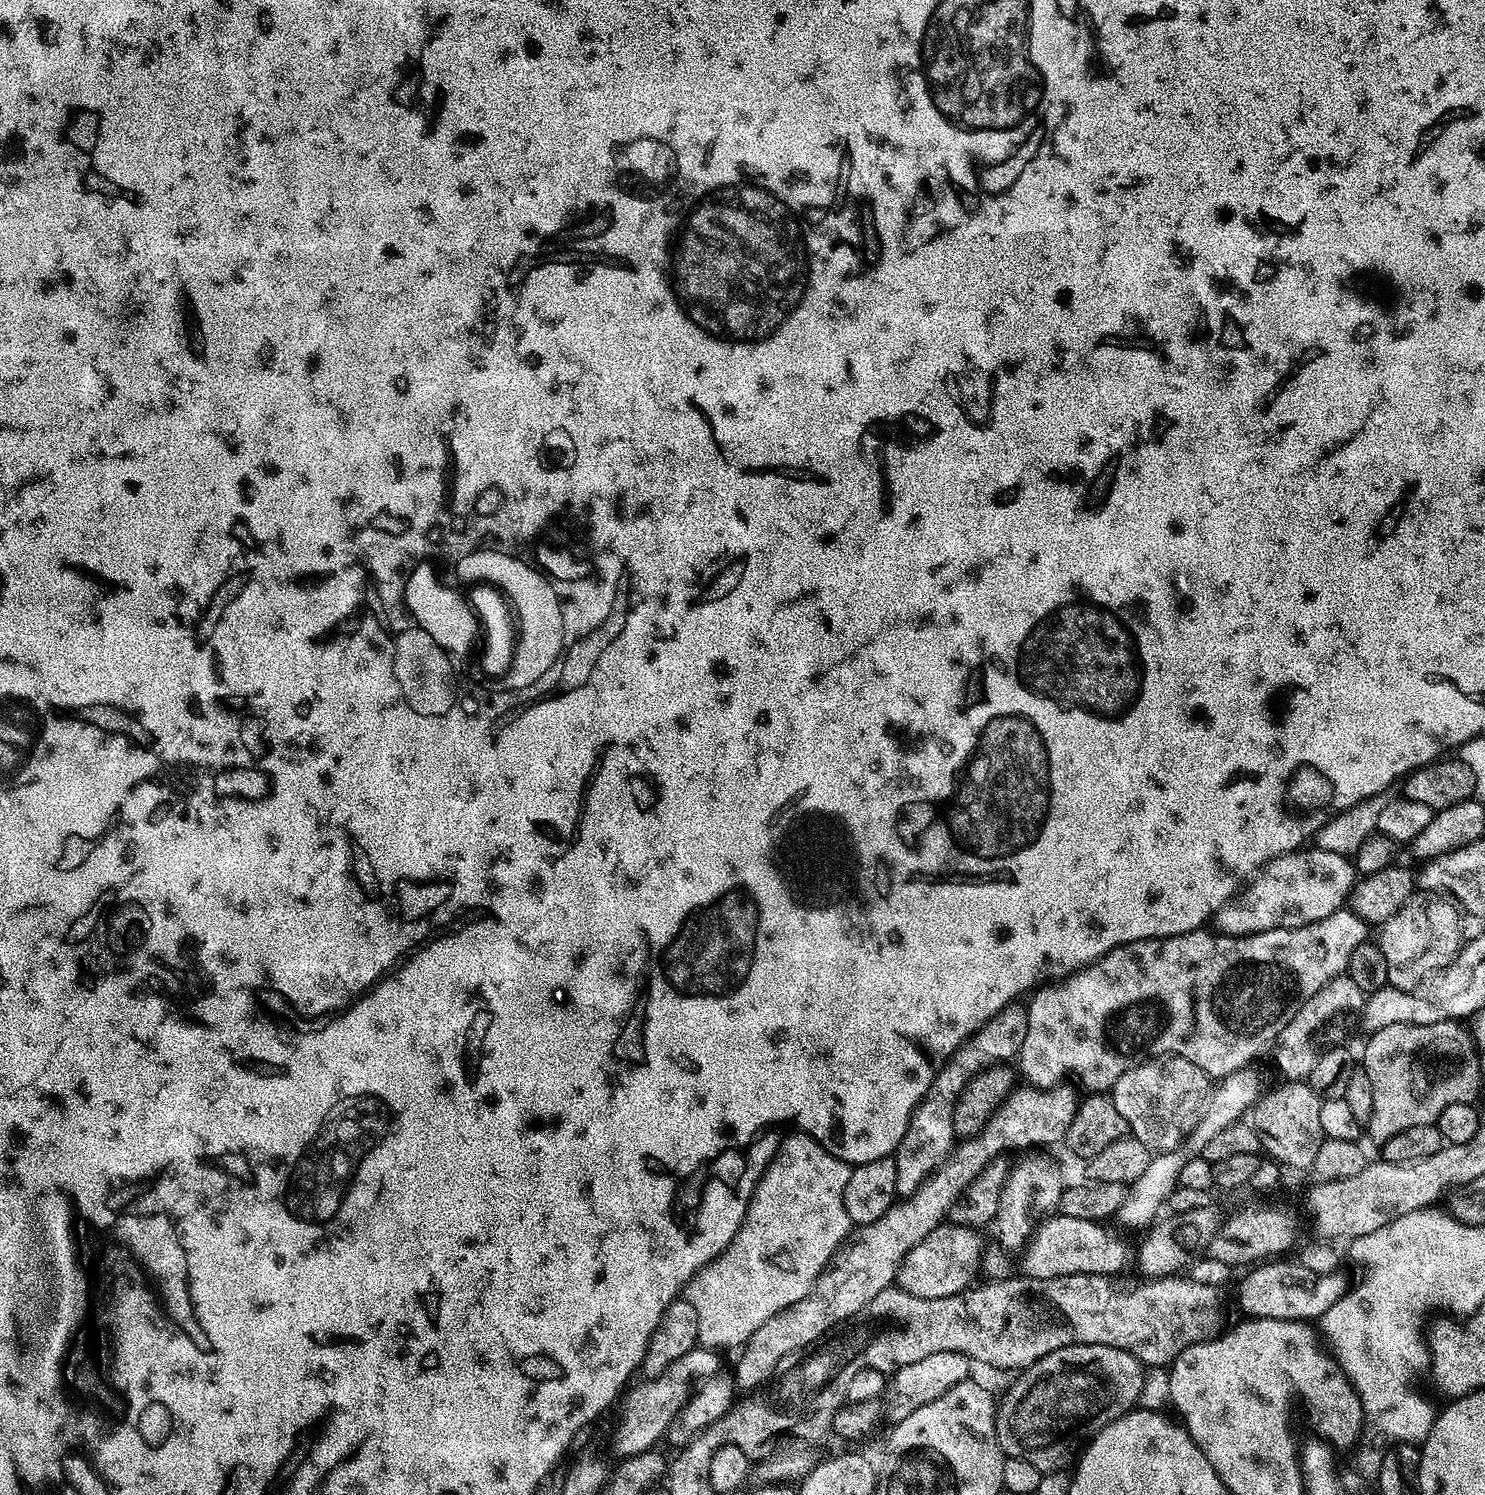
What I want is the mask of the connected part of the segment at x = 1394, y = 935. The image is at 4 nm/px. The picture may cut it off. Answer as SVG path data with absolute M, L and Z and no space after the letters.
M1413 894L1385 924L1379 925L1378 943L1386 958L1388 984L1402 992L1415 993L1428 975L1453 964L1460 953L1460 912L1451 899L1440 894Z

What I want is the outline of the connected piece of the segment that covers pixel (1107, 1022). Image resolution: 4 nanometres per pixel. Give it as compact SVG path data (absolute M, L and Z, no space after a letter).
M1347 907L1339 908L1330 918L1322 918L1322 922L1310 922L1301 928L1271 928L1265 932L1255 932L1249 936L1225 936L1215 931L1197 930L1178 934L1177 936L1163 936L1162 938L1150 938L1139 940L1118 946L1110 950L1102 958L1098 958L1092 964L1079 968L1072 976L1066 976L1055 986L1044 986L1031 993L1026 1004L1028 1021L1026 1022L1026 1039L1022 1041L1022 1050L1018 1057L1018 1072L1021 1077L1029 1080L1027 1083L1036 1090L1052 1090L1063 1085L1067 1076L1073 1076L1088 1094L1104 1094L1137 1064L1136 1052L1141 1052L1144 1058L1163 1058L1165 1056L1181 1056L1186 1062L1194 1062L1200 1072L1206 1073L1210 1078L1223 1078L1235 1072L1249 1067L1255 1056L1260 1056L1264 1051L1269 1051L1270 1046L1275 1045L1278 1034L1302 1010L1304 1003L1316 994L1335 976L1345 975L1348 971L1350 954L1358 950L1369 939L1370 925L1357 912Z

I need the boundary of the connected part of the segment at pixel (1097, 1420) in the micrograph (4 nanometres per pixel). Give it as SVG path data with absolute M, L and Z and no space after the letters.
M1072 1345L1054 1350L1050 1354L1046 1354L1041 1360L1035 1360L1029 1368L1023 1369L1017 1376L1020 1377L1009 1386L1008 1393L1002 1398L999 1397L996 1409L996 1437L1005 1456L1026 1458L1026 1462L1030 1462L1030 1466L1038 1466L1038 1470L1043 1474L1045 1472L1064 1472L1067 1469L1067 1464L1069 1463L1069 1467L1079 1457L1089 1438L1101 1432L1110 1421L1117 1420L1119 1416L1124 1416L1126 1413L1133 1411L1140 1404L1140 1395L1144 1390L1146 1368L1138 1358L1134 1358L1134 1354L1127 1353L1126 1350L1115 1349L1114 1346Z

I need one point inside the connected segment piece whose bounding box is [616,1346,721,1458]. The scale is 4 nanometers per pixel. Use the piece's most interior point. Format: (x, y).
(654, 1405)

